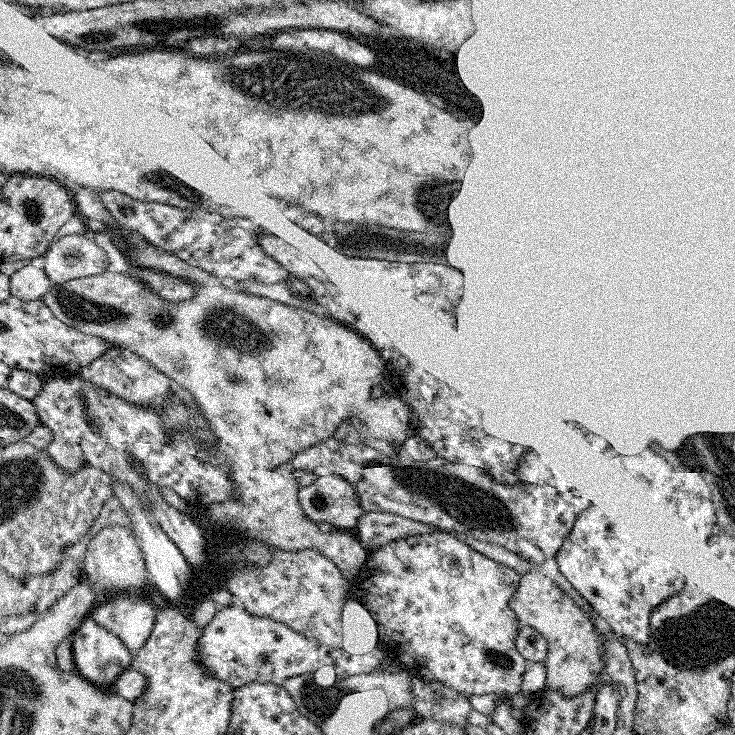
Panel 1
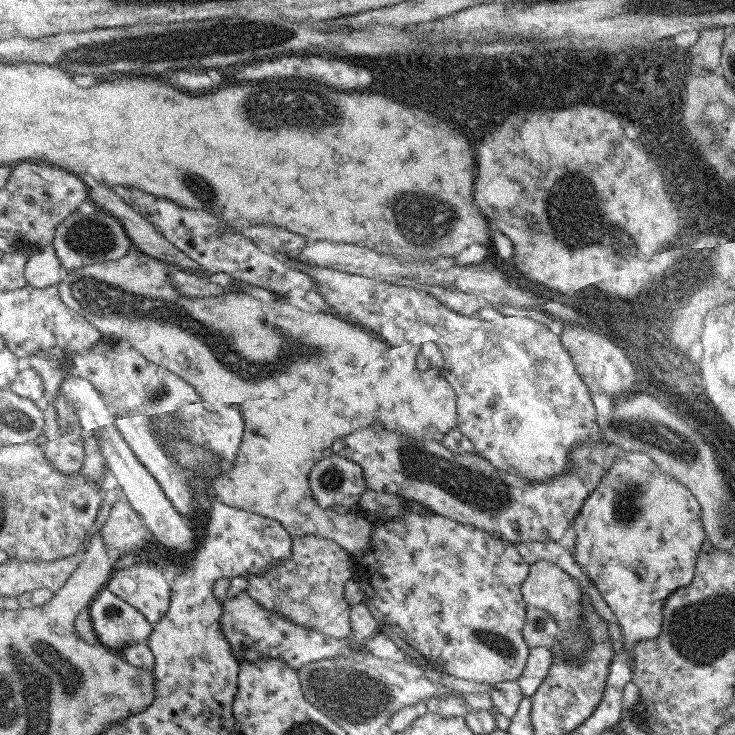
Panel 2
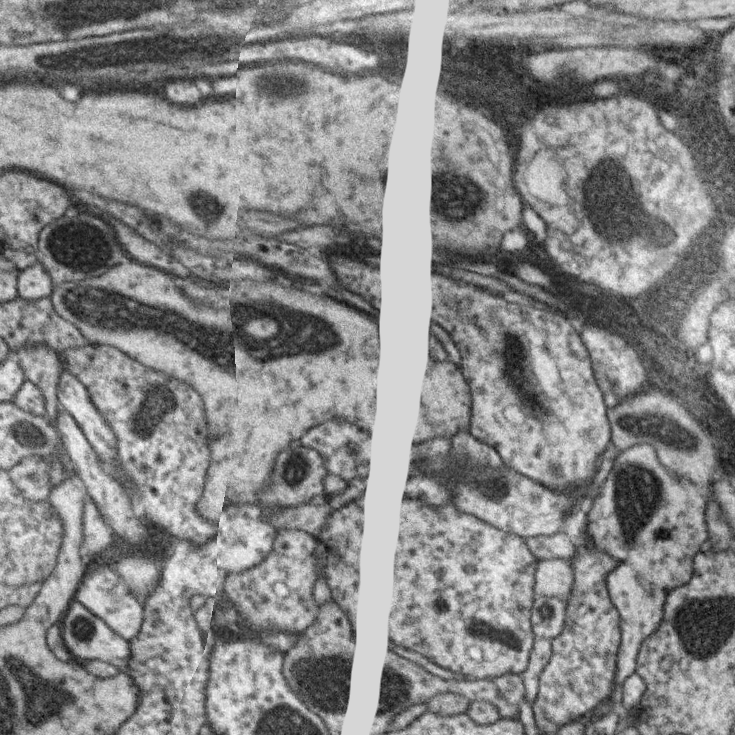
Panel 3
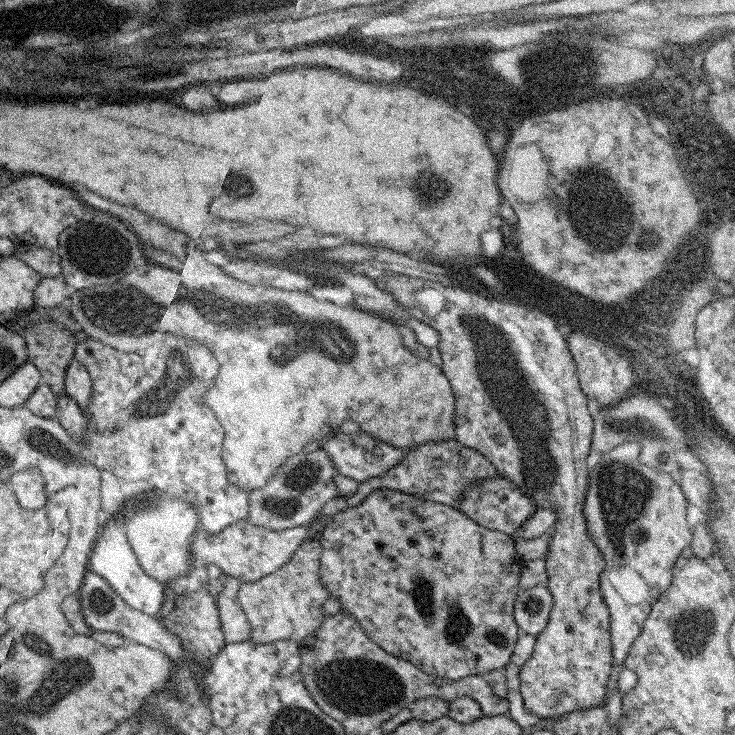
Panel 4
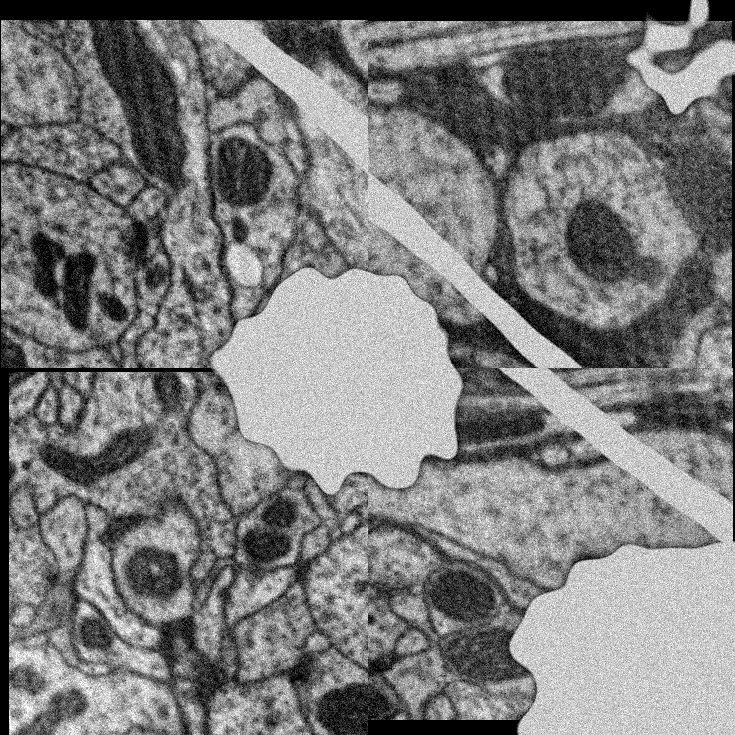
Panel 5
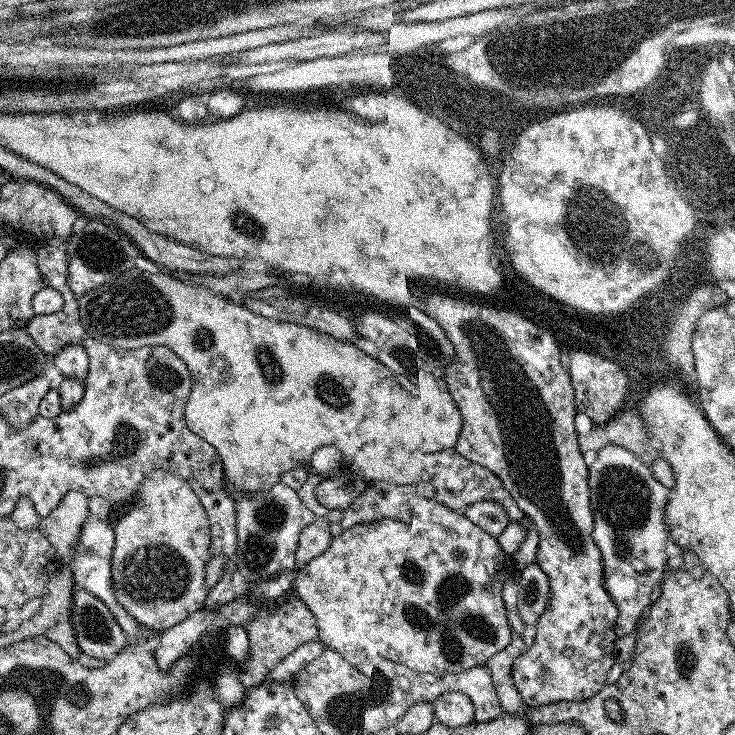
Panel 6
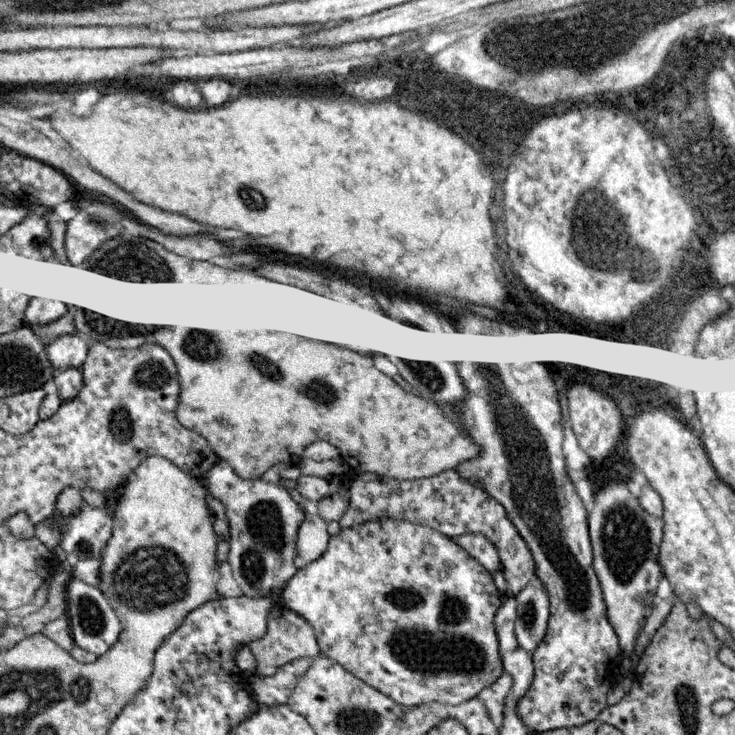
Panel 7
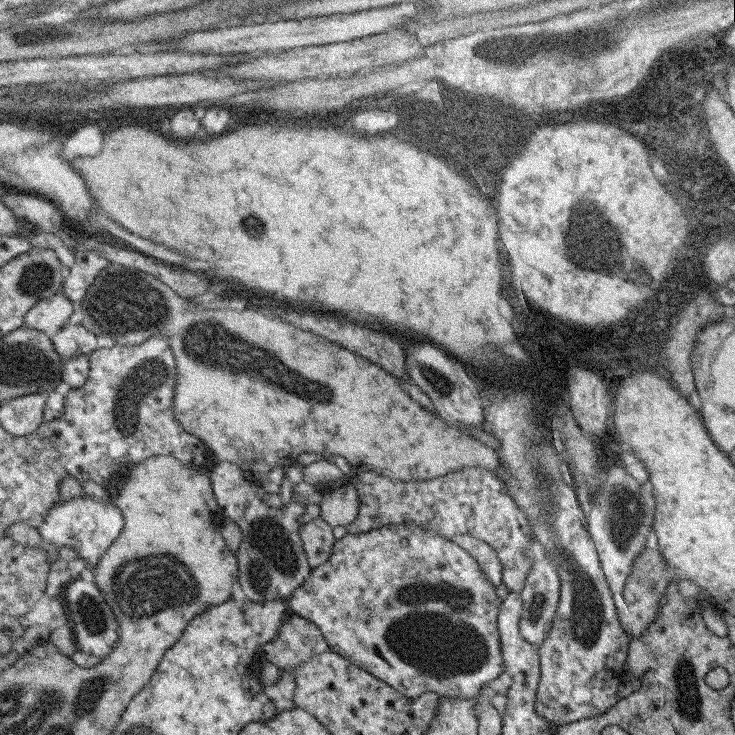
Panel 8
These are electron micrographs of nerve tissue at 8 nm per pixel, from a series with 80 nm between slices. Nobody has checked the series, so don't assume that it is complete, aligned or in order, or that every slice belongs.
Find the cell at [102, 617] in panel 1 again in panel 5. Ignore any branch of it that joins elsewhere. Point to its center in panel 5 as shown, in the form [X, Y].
[98, 584]

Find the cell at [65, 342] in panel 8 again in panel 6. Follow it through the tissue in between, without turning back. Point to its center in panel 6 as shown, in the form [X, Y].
[74, 362]

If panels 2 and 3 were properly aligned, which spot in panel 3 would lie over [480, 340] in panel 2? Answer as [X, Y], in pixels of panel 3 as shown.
[494, 333]

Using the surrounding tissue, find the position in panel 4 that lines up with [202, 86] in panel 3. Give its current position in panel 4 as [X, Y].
[218, 88]

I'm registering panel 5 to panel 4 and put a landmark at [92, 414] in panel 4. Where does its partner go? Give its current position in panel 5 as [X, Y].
[96, 418]

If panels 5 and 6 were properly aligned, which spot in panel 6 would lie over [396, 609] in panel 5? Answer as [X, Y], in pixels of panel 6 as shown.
[37, 263]

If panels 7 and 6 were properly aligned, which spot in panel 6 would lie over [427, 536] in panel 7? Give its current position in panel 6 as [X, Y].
[428, 509]

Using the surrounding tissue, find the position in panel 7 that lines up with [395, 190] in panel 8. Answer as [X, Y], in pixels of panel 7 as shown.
[390, 159]

